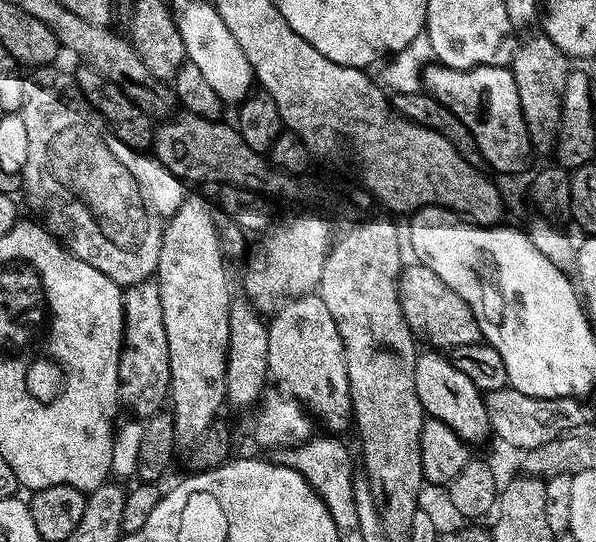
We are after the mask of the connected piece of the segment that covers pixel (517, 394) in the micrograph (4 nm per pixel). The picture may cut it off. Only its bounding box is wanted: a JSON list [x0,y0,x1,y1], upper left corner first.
[486,387,580,450]

